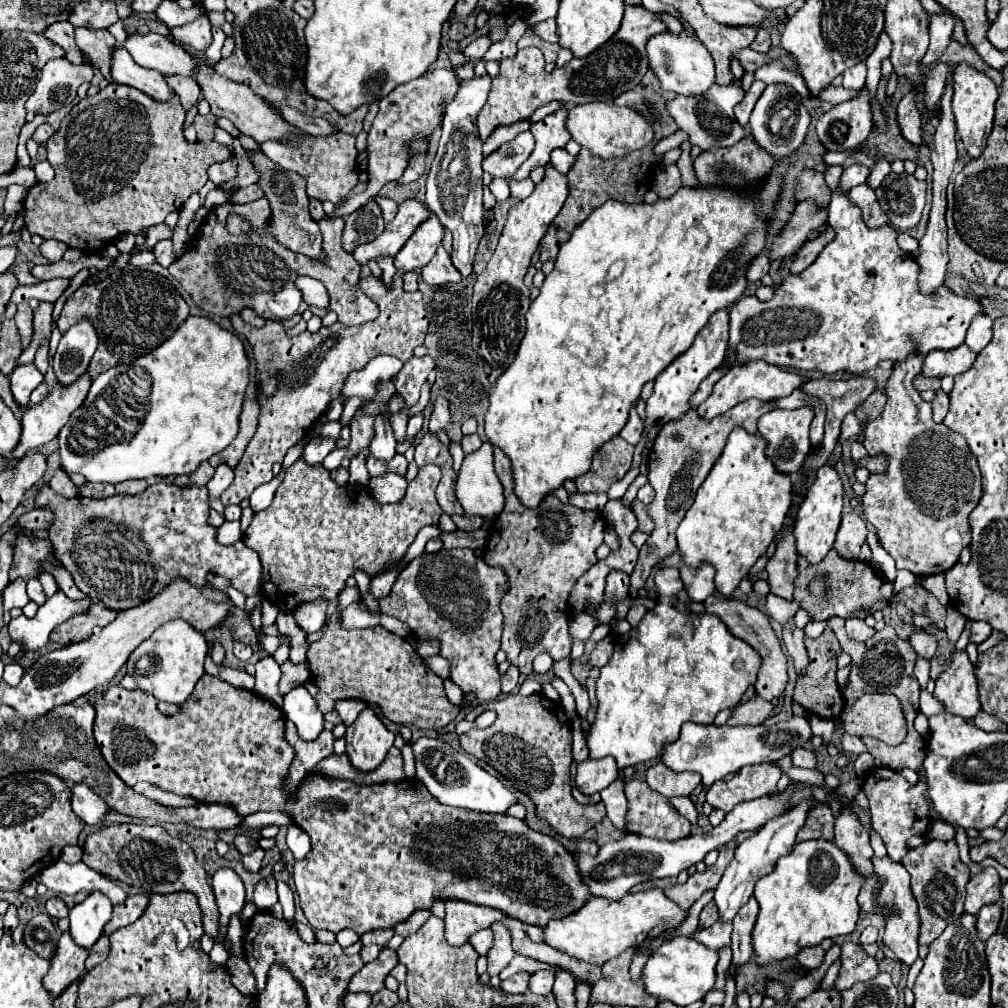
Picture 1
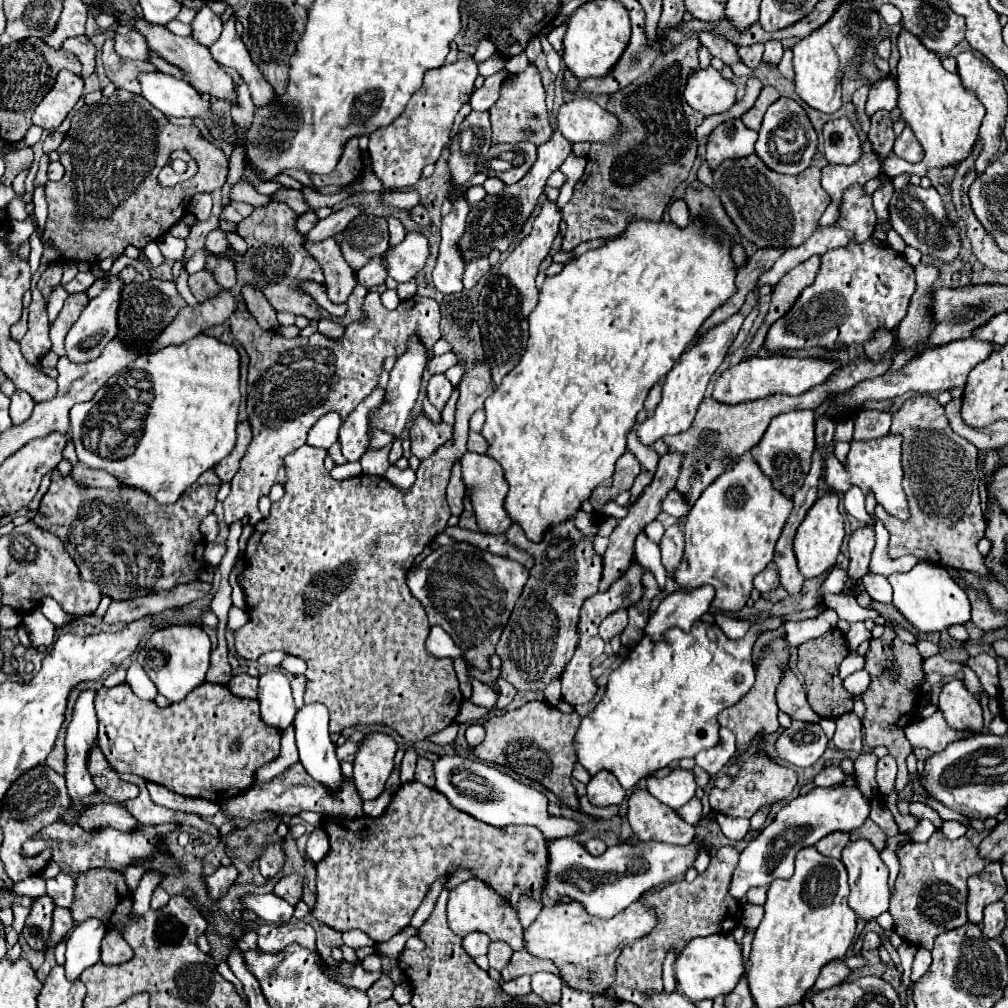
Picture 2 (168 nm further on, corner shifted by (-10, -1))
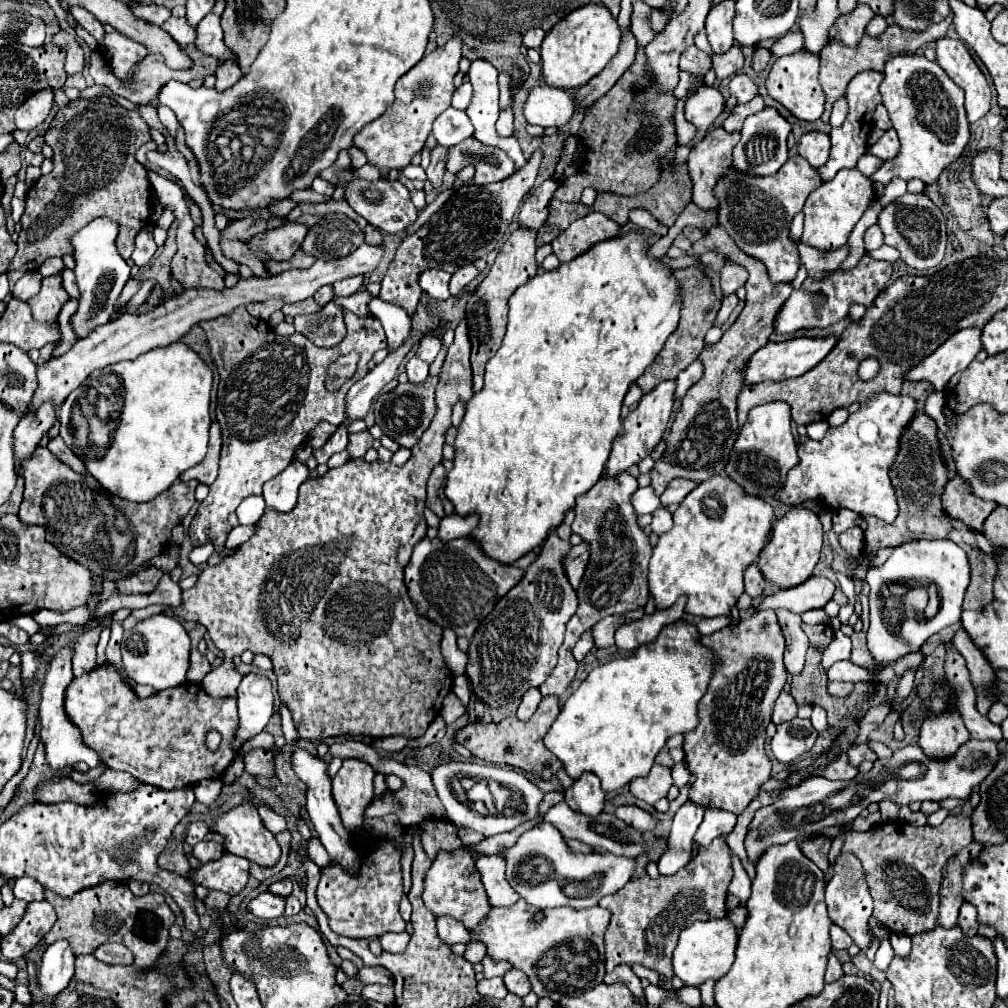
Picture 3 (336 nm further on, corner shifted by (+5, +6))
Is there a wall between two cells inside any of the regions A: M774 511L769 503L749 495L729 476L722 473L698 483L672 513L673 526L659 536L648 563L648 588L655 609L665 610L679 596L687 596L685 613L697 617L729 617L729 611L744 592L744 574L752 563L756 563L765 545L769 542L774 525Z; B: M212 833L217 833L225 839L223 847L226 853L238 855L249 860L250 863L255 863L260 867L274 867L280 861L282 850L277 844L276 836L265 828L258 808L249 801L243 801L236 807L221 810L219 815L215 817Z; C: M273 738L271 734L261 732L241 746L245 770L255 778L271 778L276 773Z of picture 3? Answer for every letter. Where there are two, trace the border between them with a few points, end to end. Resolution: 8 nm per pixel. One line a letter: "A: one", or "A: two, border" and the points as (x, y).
A: one
B: one
C: two, border (271, 750), (264, 747), (256, 747), (249, 750), (243, 757)

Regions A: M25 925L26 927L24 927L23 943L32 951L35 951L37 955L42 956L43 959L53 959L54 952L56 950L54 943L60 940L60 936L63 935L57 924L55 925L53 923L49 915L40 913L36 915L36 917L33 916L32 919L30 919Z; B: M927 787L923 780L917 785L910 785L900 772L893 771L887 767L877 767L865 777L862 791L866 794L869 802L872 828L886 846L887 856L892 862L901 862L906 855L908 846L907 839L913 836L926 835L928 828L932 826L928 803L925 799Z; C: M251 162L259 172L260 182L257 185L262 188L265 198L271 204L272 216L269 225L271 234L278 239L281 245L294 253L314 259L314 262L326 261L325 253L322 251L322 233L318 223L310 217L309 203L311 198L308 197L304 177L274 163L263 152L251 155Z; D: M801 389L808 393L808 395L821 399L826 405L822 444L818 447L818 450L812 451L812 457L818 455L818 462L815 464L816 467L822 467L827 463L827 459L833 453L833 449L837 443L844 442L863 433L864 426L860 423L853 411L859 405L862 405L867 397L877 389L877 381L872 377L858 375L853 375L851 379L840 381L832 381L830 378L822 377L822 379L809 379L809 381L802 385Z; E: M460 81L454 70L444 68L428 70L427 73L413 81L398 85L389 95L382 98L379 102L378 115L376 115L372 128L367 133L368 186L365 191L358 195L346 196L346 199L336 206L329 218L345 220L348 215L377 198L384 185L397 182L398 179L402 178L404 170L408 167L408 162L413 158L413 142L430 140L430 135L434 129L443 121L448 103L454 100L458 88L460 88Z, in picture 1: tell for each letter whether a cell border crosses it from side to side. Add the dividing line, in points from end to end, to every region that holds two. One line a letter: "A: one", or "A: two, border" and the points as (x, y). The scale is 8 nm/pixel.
A: one
B: one
C: one
D: two, border (852, 411), (841, 421), (840, 433), (837, 437), (839, 441)
E: one

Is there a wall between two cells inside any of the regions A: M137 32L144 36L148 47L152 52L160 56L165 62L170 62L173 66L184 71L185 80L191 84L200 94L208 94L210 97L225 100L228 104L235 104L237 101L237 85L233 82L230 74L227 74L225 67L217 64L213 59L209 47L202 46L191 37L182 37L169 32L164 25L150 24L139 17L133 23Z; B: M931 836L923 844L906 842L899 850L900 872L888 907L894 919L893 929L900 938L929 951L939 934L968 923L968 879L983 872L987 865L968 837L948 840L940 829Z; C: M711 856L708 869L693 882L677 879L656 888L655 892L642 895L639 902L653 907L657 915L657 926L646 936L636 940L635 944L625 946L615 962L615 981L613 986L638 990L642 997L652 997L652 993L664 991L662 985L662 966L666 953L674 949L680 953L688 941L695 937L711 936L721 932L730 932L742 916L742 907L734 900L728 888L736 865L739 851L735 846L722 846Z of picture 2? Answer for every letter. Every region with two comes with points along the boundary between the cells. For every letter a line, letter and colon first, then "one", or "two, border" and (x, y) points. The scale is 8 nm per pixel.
A: one
B: one
C: one

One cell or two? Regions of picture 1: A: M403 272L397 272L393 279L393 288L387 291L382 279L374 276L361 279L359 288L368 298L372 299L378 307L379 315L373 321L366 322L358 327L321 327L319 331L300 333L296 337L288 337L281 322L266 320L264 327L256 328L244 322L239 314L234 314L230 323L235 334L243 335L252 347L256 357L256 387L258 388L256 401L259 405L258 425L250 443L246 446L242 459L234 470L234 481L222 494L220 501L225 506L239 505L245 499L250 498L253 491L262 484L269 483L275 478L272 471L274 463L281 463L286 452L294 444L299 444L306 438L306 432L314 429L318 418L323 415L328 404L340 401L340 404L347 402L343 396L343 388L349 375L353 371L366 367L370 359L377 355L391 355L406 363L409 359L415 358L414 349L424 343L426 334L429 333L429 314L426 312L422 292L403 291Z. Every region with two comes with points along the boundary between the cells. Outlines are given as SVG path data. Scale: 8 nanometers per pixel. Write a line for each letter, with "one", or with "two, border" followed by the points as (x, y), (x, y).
A: one

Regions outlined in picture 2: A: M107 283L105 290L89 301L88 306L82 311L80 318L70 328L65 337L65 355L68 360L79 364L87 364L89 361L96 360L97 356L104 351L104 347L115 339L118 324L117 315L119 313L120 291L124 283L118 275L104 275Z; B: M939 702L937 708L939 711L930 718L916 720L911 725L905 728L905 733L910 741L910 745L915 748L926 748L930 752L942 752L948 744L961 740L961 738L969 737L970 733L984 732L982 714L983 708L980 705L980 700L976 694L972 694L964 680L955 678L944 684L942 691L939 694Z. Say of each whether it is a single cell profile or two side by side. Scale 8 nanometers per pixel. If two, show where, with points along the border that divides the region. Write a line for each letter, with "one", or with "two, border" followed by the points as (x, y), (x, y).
A: one
B: two, border (938, 712), (951, 727), (957, 730), (967, 728), (970, 732)

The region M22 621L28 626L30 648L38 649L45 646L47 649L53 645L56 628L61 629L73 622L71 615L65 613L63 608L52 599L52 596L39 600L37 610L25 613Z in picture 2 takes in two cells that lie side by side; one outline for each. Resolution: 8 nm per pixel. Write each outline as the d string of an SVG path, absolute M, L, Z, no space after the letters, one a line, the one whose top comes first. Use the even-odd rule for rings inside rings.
M52 596L43 597L43 599L39 600L37 609L41 610L42 614L52 624L55 624L58 629L66 627L66 625L73 622L71 615L65 613L60 604L52 599Z
M37 609L31 613L25 613L22 621L28 626L28 638L30 638L30 648L38 649L45 646L47 649L53 645L54 632L56 632L55 624L52 624L41 610Z

